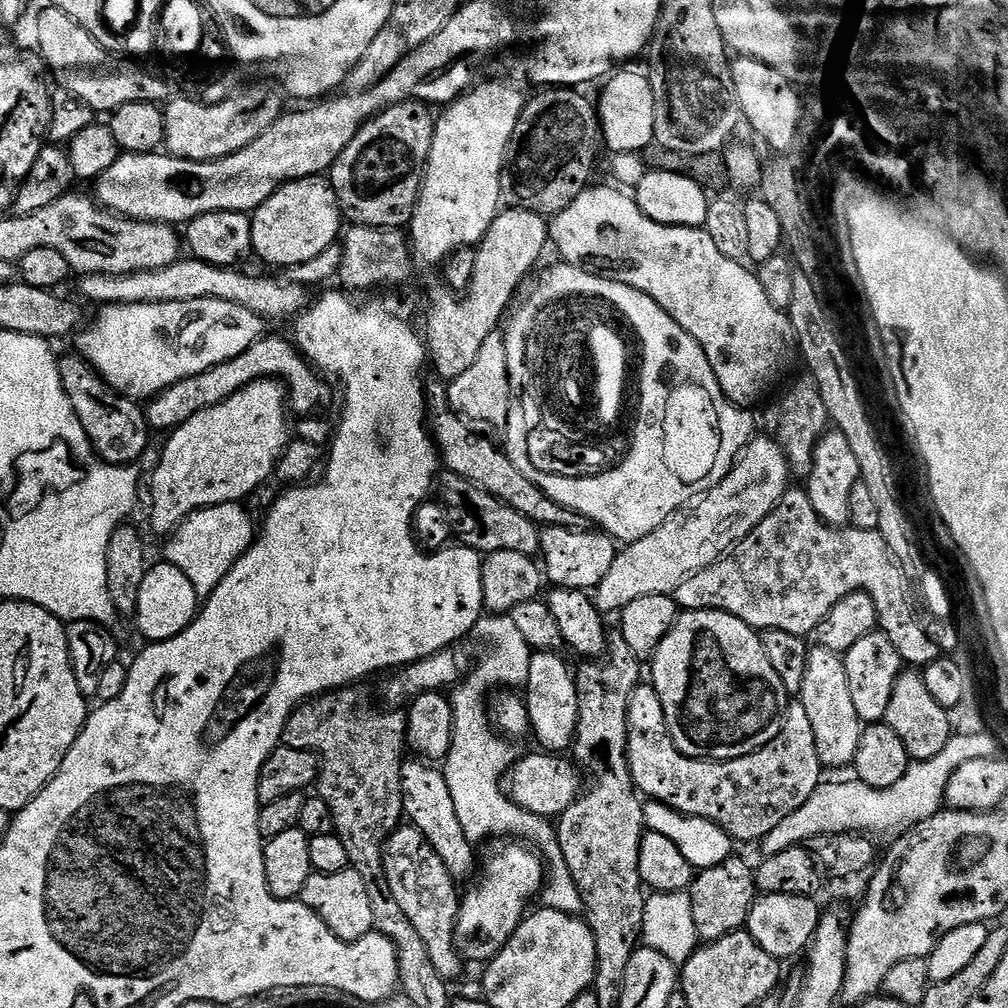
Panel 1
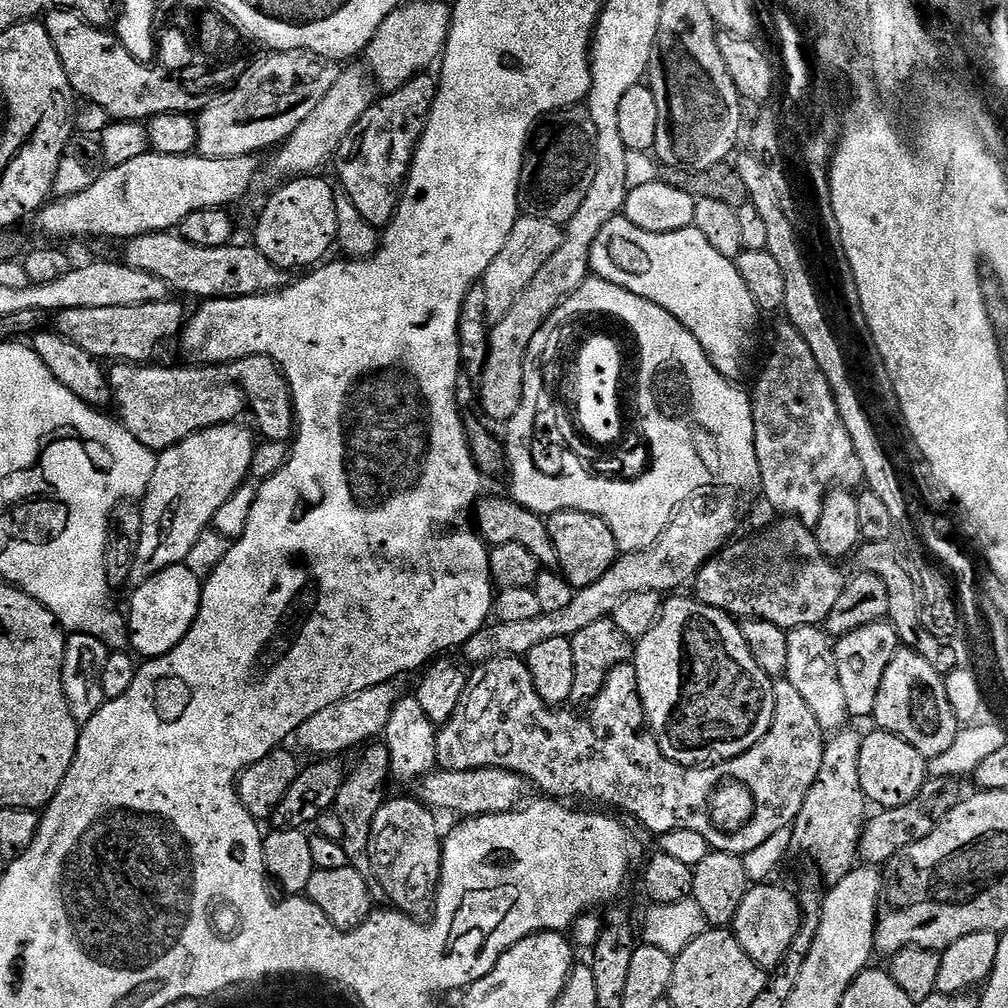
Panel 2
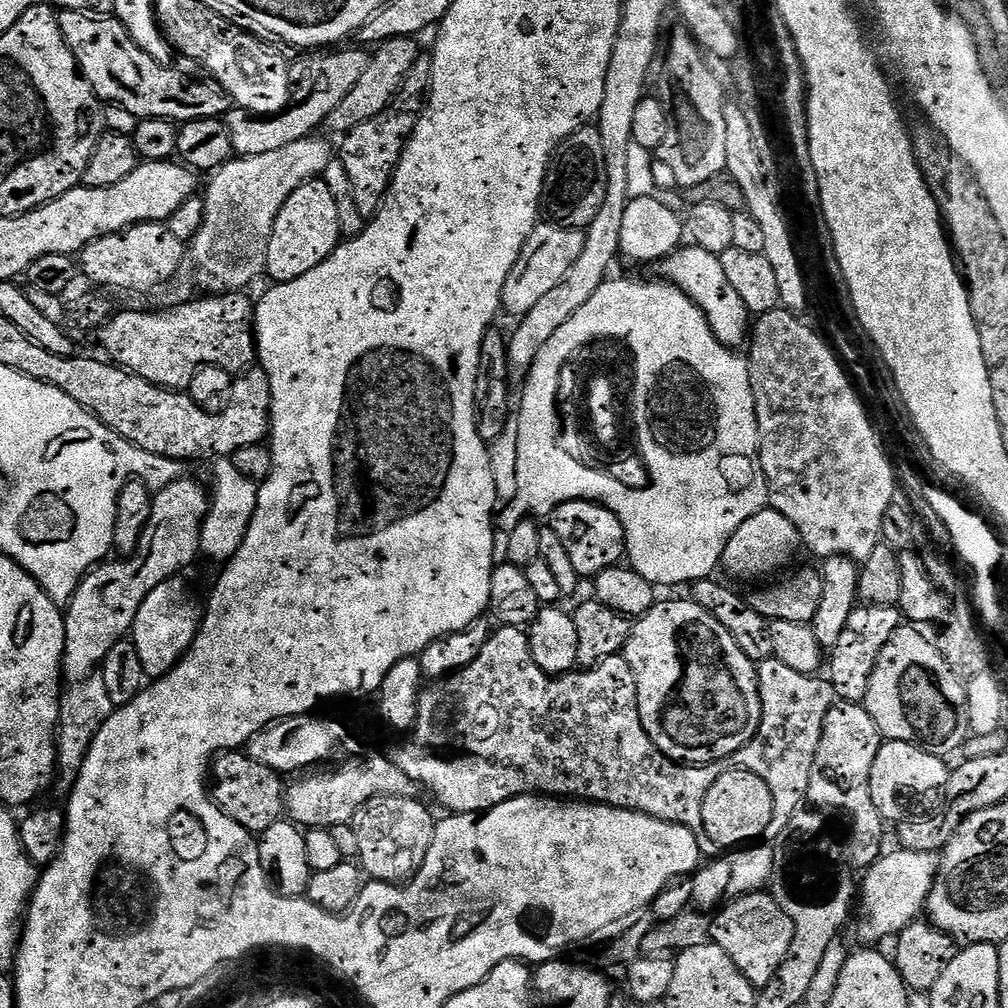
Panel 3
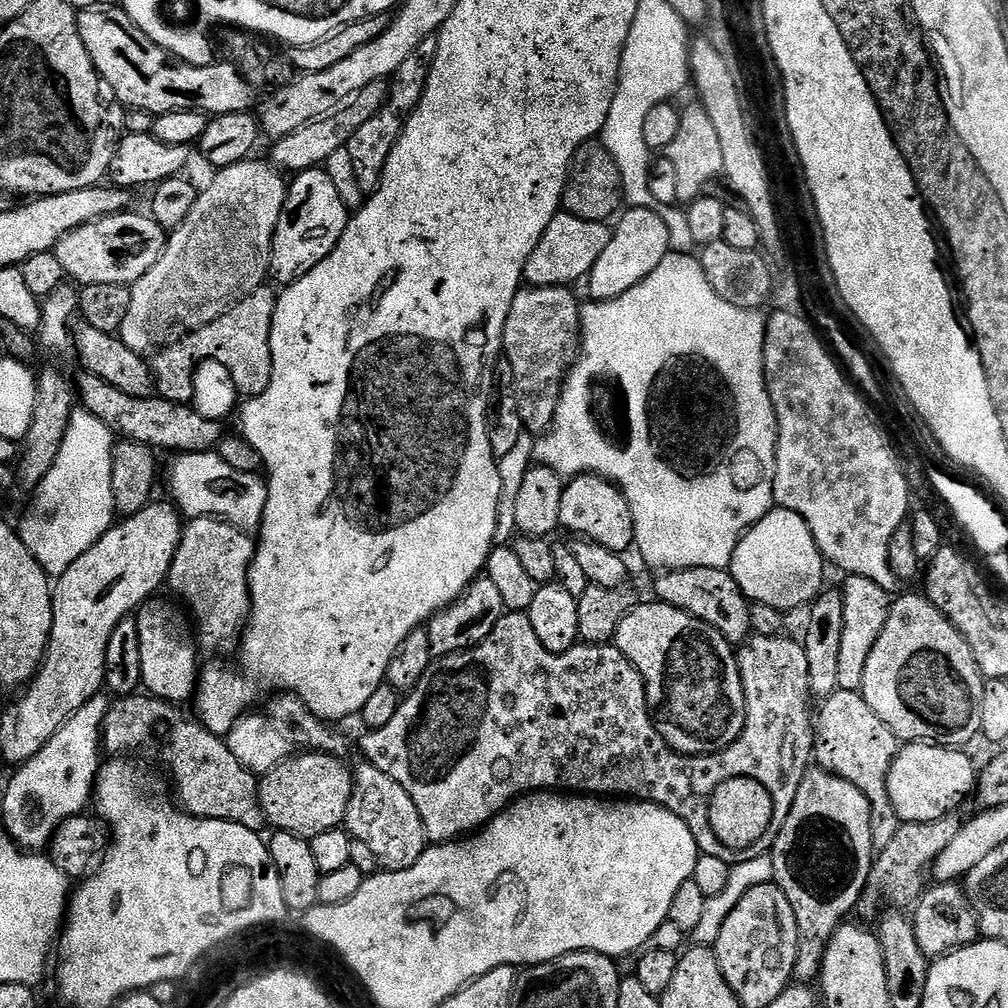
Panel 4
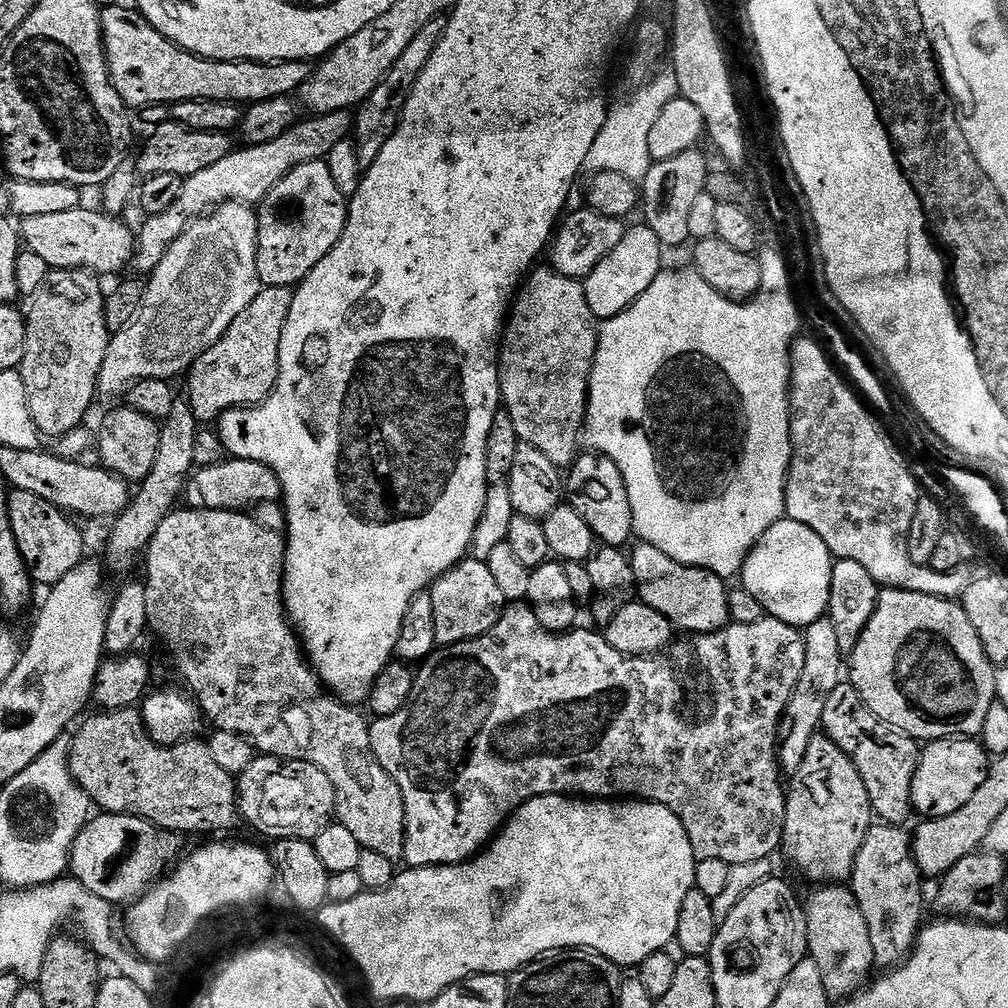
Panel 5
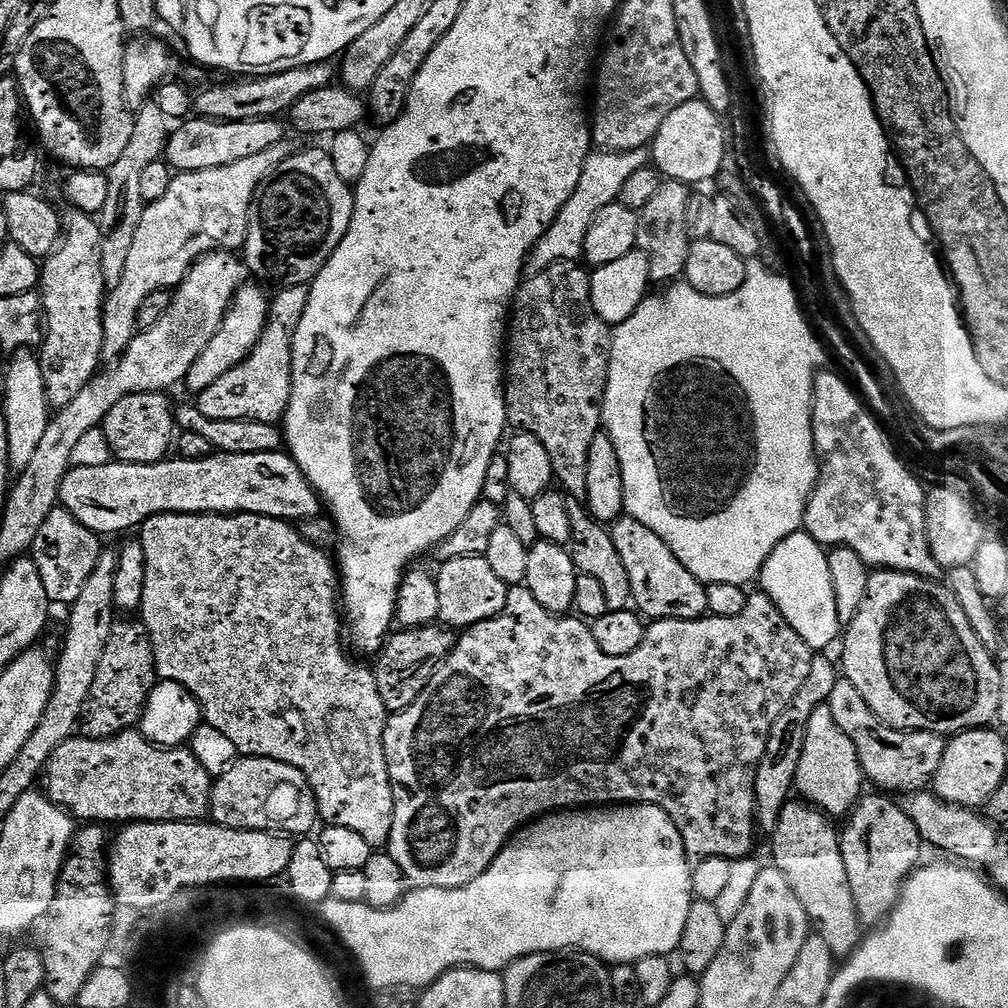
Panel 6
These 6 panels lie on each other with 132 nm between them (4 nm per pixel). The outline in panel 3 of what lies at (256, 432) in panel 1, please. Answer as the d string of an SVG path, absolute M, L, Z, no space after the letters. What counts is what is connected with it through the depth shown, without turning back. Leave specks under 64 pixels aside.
M181 478L166 486L161 492L155 493L152 498L152 513L148 525L140 536L140 545L135 552L127 558L116 558L113 564L101 562L84 577L78 590L72 595L64 612L64 625L66 626L66 646L64 647L64 675L65 681L72 684L81 684L90 678L104 663L106 654L110 654L110 646L119 640L125 639L132 631L132 623L138 614L138 606L146 602L146 594L154 590L162 582L179 577L183 568L188 568L195 562L196 556L201 555L200 541L202 539L202 525L208 516L210 492L196 480Z

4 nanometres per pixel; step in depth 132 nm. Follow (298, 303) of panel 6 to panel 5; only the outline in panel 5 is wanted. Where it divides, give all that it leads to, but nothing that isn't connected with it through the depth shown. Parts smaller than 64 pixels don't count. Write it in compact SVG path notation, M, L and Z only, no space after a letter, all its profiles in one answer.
M282 286L261 287L254 302L250 302L234 322L230 322L230 330L226 330L226 334L206 350L206 354L192 363L186 376L186 396L191 400L192 412L201 425L219 421L222 413L231 408L251 408L253 404L260 404L274 391L280 373L282 330L286 330L286 322L290 318L292 293L292 288Z

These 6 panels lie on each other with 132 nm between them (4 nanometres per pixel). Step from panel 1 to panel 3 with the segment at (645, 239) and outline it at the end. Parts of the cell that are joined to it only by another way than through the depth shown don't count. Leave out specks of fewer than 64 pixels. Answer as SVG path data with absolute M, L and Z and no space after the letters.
M681 246L671 256L663 258L662 266L665 274L663 277L683 289L703 309L704 316L707 317L708 324L716 336L728 348L739 349L741 347L739 344L743 340L745 343L750 332L750 313L742 298L738 298L738 290L730 286L730 278L726 278L722 271L720 257L695 246Z

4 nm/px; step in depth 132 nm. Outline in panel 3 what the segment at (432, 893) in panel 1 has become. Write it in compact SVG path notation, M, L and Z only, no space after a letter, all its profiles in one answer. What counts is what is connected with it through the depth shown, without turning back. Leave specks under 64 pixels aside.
M374 798L366 808L361 808L352 820L352 828L358 834L358 863L365 873L376 882L407 882L420 871L422 862L432 845L437 821L432 820L428 808L419 799Z

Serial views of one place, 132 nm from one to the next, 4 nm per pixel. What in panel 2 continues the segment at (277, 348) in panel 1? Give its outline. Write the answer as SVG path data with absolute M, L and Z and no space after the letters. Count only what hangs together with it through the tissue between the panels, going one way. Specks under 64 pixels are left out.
M242 356L233 358L227 362L208 362L205 368L152 368L156 366L141 366L138 364L130 364L127 362L116 362L107 369L108 384L112 388L112 398L114 408L120 411L118 415L119 423L123 424L124 429L130 434L134 434L134 438L138 438L138 442L142 442L142 446L146 446L150 451L157 454L165 452L167 448L173 448L178 442L182 442L186 438L190 438L190 434L201 432L207 428L213 428L219 424L231 424L237 419L239 412L244 412L248 408L250 415L256 419L255 427L260 427L259 435L264 440L273 440L274 442L282 442L288 444L296 434L296 407L292 404L292 387L288 385L287 378L284 377L284 372L278 365L268 356Z

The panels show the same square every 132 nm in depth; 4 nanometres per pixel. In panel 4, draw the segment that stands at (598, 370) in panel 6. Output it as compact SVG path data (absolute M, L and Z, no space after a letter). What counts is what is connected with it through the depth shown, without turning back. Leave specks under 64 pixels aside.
M568 286L521 287L510 306L510 314L506 314L502 356L503 359L510 362L510 367L514 372L513 382L516 388L518 412L521 414L525 432L543 434L552 427L552 419L558 410L560 395L568 380L568 372L576 363L576 357L581 353L580 314L582 304L581 301L576 301L576 296L572 291L573 289Z

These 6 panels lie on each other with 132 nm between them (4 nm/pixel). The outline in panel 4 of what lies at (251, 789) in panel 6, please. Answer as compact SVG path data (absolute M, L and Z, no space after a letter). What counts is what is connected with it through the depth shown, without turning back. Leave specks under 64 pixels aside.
M315 750L305 753L305 756L289 756L274 766L274 770L259 777L260 801L264 819L273 829L311 838L344 824L352 797L354 772L340 761L339 755Z

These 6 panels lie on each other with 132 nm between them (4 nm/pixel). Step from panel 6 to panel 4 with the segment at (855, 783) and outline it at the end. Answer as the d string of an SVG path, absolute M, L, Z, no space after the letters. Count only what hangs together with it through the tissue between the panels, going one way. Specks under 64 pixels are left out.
M813 767L805 774L802 786L798 786L794 806L790 806L786 822L782 822L782 830L772 843L770 855L774 862L774 882L782 894L786 894L794 910L794 922L798 922L798 958L794 962L792 978L797 985L808 986L819 981L826 946L840 925L851 917L848 915L856 912L856 903L872 873L872 819L866 794L862 794L858 786L825 772L823 768Z

